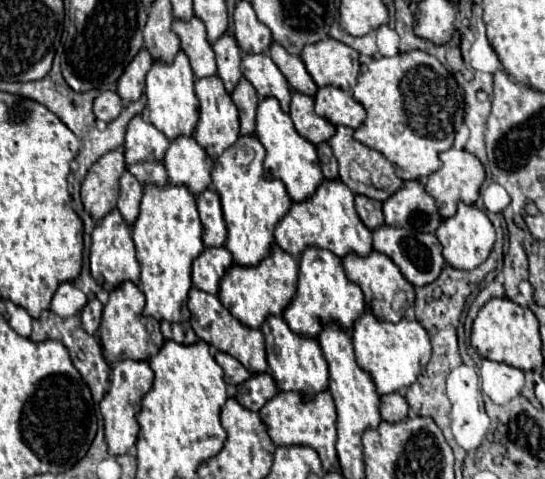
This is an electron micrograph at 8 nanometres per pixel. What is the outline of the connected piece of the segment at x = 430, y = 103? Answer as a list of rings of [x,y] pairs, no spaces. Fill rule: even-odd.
[[[408,51],[396,57],[372,59],[370,65],[364,65],[358,75],[358,83],[352,87],[352,95],[366,109],[364,123],[354,131],[354,139],[380,151],[394,167],[400,179],[418,179],[428,177],[438,171],[442,161],[438,159],[440,151],[446,151],[454,143],[454,113],[458,109],[456,99],[456,79],[454,75],[430,53]]]

